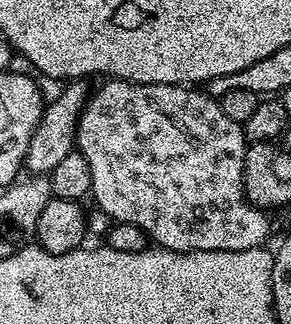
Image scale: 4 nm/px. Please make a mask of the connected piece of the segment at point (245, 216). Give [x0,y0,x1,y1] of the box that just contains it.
[76,79,269,252]

